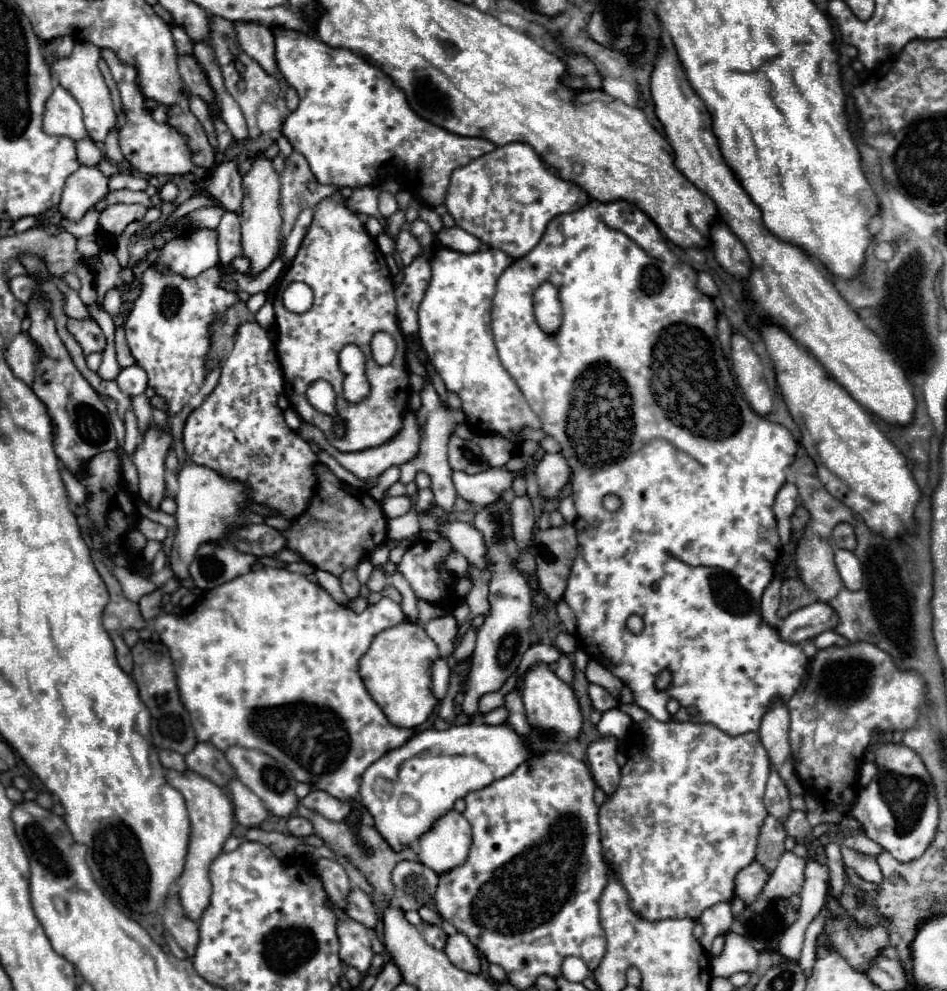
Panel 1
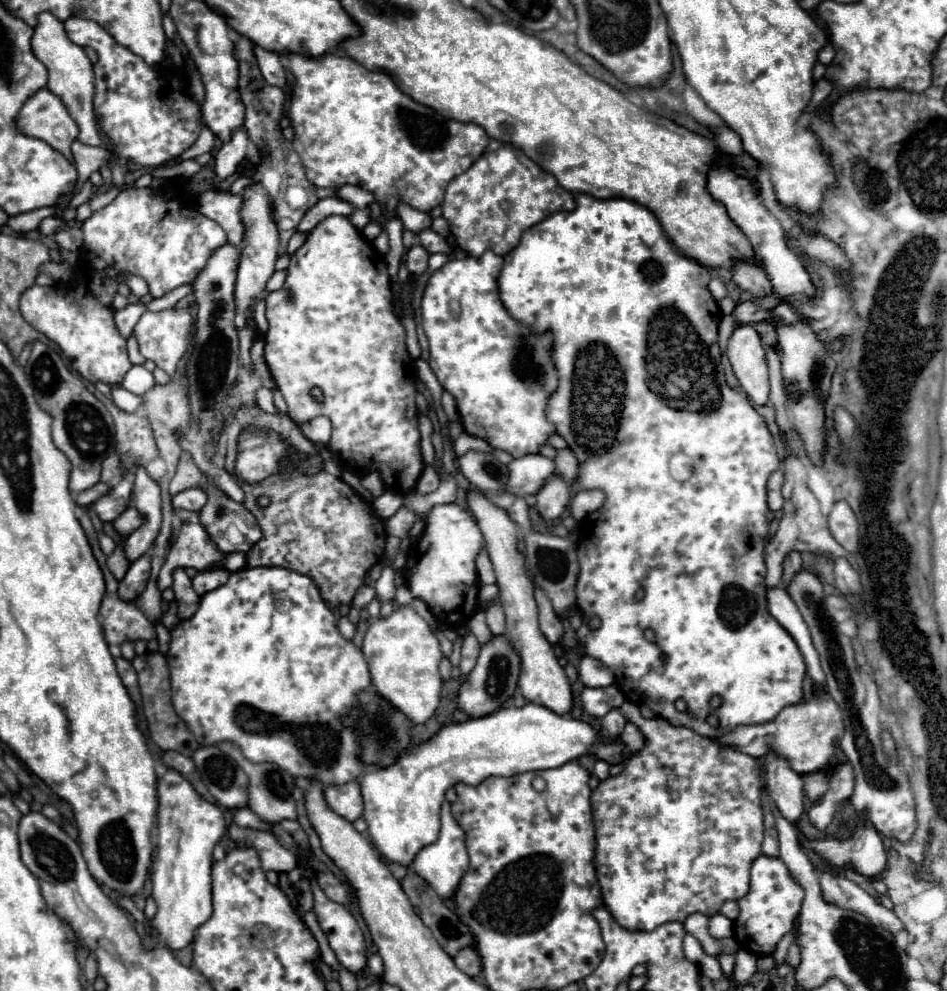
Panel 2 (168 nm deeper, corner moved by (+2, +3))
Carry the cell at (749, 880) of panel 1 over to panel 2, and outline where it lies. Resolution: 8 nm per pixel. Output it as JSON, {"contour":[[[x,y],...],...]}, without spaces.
{"contour":[[[757,857],[751,867],[751,889],[745,897],[737,901],[741,911],[735,919],[735,927],[739,927],[735,929],[735,941],[739,943],[739,947],[755,955],[771,955],[779,939],[791,931],[803,897],[803,887],[791,877],[791,871],[787,869],[787,865],[783,865],[779,857]]]}

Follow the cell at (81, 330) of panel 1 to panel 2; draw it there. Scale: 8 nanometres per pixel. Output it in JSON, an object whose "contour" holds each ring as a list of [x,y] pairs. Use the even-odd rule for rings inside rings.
{"contour":[[[131,187],[131,189],[123,189],[107,207],[103,207],[101,211],[93,213],[87,221],[83,221],[81,225],[83,229],[83,255],[81,255],[81,267],[79,267],[79,277],[73,285],[69,285],[69,289],[65,293],[59,293],[57,289],[47,289],[47,285],[33,285],[29,287],[23,295],[21,295],[21,313],[23,319],[37,329],[39,333],[43,333],[49,341],[57,343],[59,349],[63,351],[63,355],[71,361],[73,371],[77,371],[83,379],[97,383],[103,381],[109,387],[111,385],[119,385],[125,377],[125,373],[133,367],[133,363],[129,361],[127,355],[127,339],[117,331],[115,325],[115,309],[113,309],[113,297],[117,295],[117,287],[119,283],[123,283],[123,275],[139,275],[147,281],[150,295],[153,298],[160,298],[169,291],[181,287],[181,285],[189,285],[199,269],[203,269],[203,265],[207,263],[207,257],[211,257],[211,253],[223,245],[227,241],[223,229],[211,221],[209,217],[201,215],[197,211],[195,205],[195,197],[183,197],[183,201],[179,199],[165,199],[165,195],[159,189],[151,189],[151,187]],[[113,267],[117,269],[117,277],[111,279],[107,275],[107,269]]]}

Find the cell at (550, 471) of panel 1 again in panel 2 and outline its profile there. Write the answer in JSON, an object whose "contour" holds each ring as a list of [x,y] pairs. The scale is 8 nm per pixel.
{"contour":[[[559,475],[547,479],[543,489],[537,493],[537,511],[545,521],[555,521],[563,515],[569,503],[569,489]]]}

